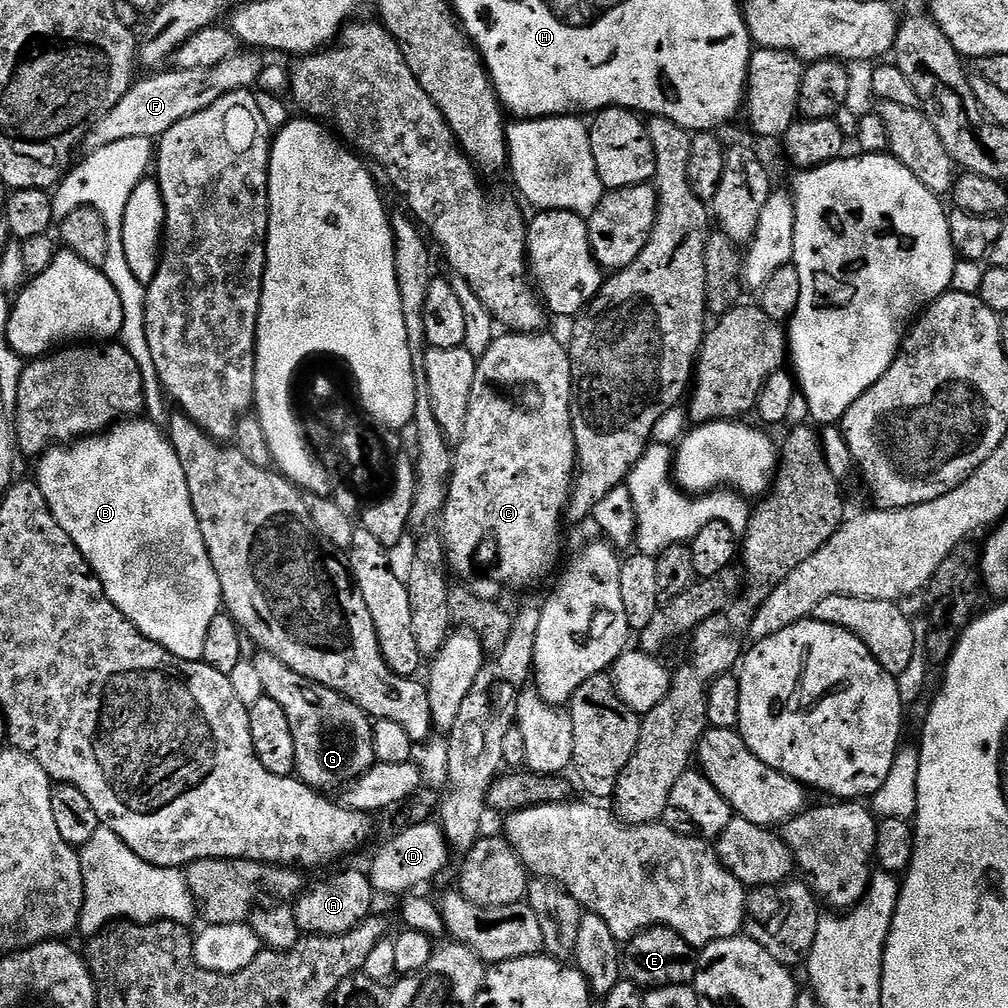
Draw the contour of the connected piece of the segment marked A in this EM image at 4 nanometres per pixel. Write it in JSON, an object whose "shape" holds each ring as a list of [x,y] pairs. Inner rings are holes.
{"shape":[[[340,872],[337,876],[328,876],[320,880],[316,885],[305,887],[304,891],[294,901],[294,911],[297,926],[301,933],[309,936],[341,936],[350,930],[354,930],[363,920],[373,915],[372,896],[374,889],[365,873],[361,872]]]}

